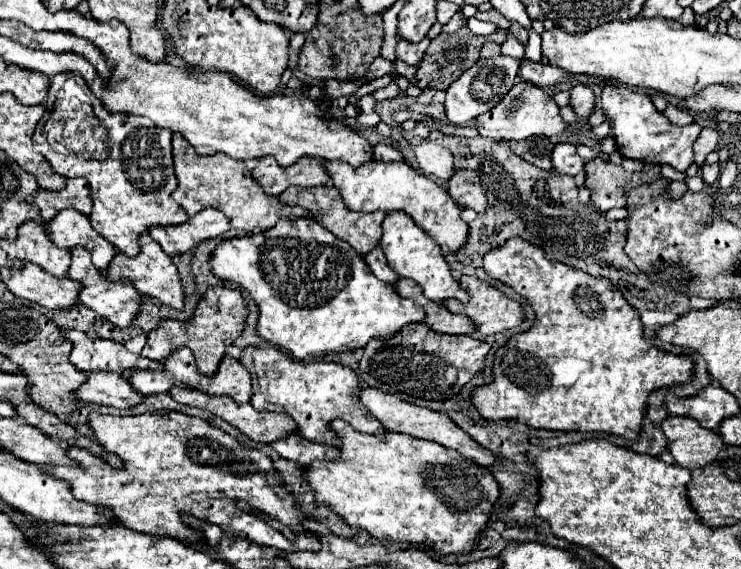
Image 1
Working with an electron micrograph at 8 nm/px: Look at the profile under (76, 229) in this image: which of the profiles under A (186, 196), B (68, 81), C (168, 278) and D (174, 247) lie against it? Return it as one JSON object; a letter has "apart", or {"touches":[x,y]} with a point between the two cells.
{"A":"apart","B":{"touches":[101,235]},"C":{"touches":[110,261]},"D":"apart"}

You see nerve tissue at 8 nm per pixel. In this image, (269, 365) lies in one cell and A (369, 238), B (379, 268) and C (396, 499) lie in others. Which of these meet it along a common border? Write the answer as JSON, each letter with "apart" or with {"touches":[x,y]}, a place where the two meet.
{"A":"apart","B":"apart","C":{"touches":[370,432]}}

